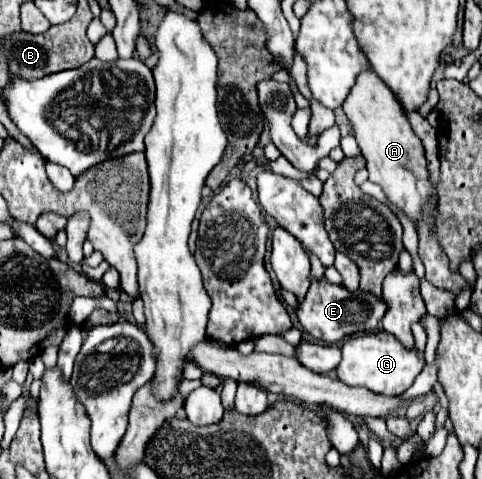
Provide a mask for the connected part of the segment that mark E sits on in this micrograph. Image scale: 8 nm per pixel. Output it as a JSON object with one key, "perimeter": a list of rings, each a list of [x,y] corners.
{"perimeter":[[[312,278],[310,290],[304,300],[300,300],[298,306],[298,320],[306,328],[308,334],[312,334],[318,340],[324,340],[328,344],[336,344],[344,338],[348,338],[354,332],[370,332],[376,330],[376,322],[382,320],[386,314],[386,302],[384,298],[376,298],[374,294],[366,294],[362,290],[348,292],[344,286],[330,284],[326,280]]]}

